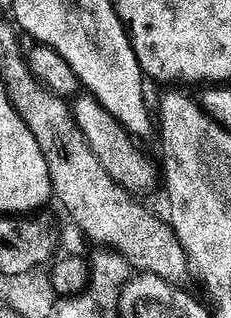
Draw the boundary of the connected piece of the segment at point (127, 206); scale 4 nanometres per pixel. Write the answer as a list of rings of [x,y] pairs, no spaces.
[[[39,90],[28,100],[18,101],[17,111],[23,117],[23,121],[31,127],[31,133],[37,138],[41,150],[47,156],[47,165],[51,168],[51,182],[54,195],[62,201],[70,204],[69,214],[75,224],[91,240],[96,240],[96,245],[106,246],[120,252],[131,264],[132,269],[140,273],[159,275],[165,280],[179,282],[179,279],[189,272],[189,257],[183,249],[183,243],[170,223],[167,224],[159,216],[154,216],[143,204],[134,200],[132,193],[123,185],[117,184],[115,179],[105,170],[103,163],[97,158],[97,154],[91,148],[75,121],[75,113],[72,105],[64,97],[56,96],[54,92]]]

